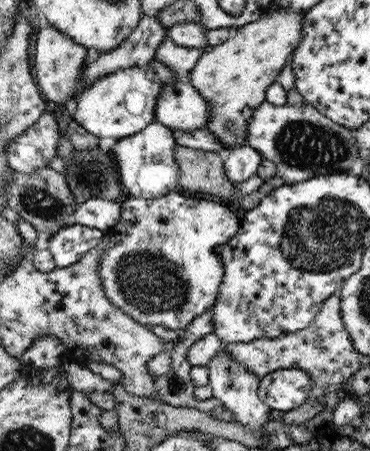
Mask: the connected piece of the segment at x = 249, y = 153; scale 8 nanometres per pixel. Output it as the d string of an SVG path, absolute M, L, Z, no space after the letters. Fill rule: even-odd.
M246 144L238 145L229 150L228 156L223 162L223 168L226 177L236 184L256 175L262 160L262 155L252 147Z

